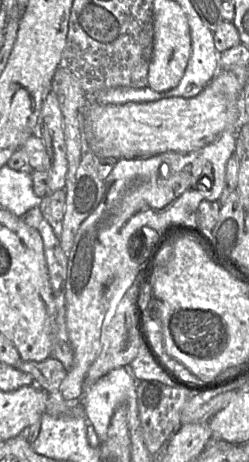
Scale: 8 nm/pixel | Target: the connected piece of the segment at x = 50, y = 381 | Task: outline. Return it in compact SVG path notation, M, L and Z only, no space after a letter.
M53 357L41 362L21 359L16 368L31 375L37 387L47 393L59 393L60 385L67 375L64 365Z

